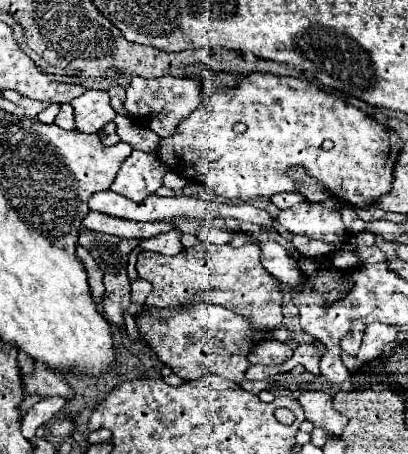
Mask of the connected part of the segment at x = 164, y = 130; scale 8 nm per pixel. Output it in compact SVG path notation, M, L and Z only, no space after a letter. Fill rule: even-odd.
M133 76L127 86L125 96L125 110L131 120L137 124L153 130L157 136L165 138L173 134L177 122L191 114L203 100L203 82L201 78L175 78L175 76L161 76L161 78L141 78Z

